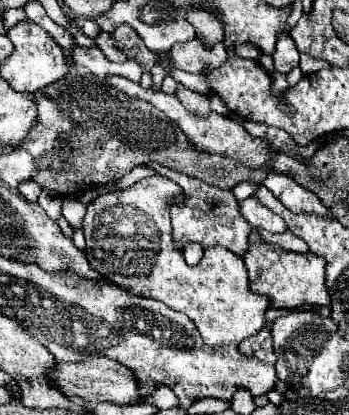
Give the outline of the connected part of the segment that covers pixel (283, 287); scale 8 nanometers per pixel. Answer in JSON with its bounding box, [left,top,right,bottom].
[245,231,329,309]

